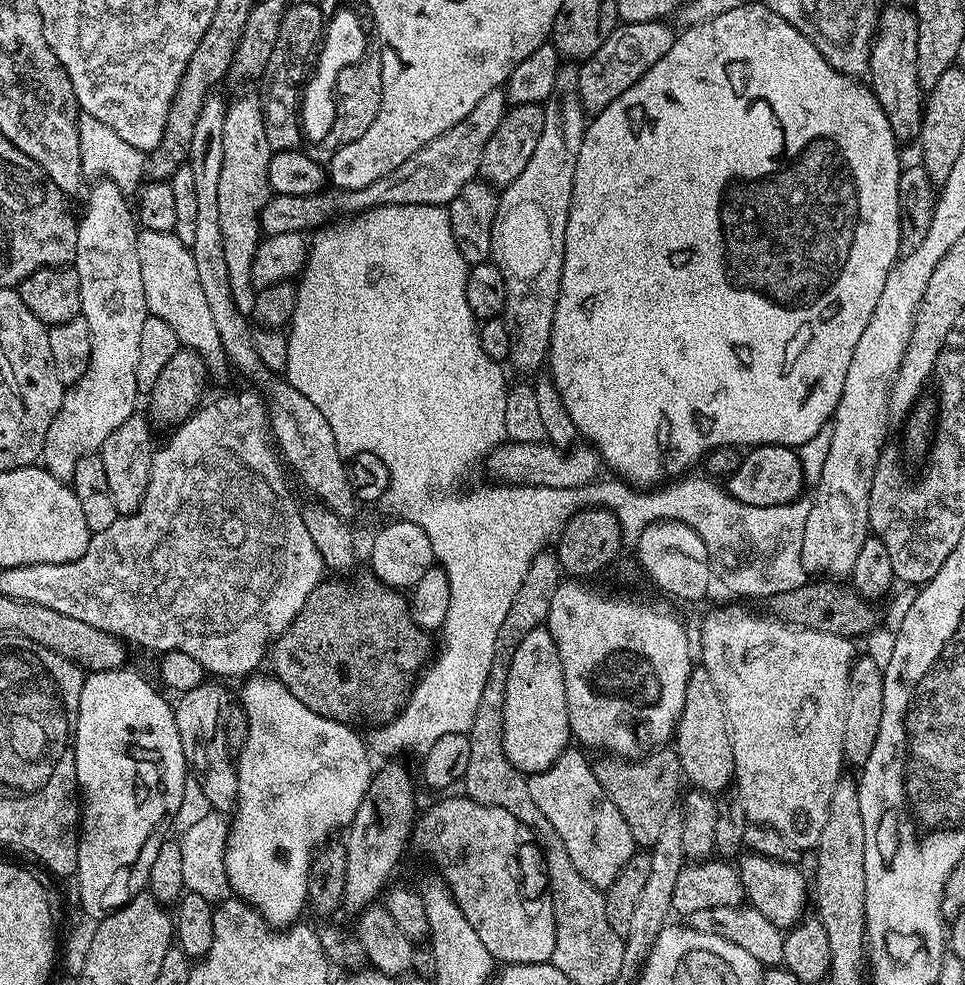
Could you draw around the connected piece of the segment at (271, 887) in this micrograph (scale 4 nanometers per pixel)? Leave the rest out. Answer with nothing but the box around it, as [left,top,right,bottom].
[225,674,374,930]

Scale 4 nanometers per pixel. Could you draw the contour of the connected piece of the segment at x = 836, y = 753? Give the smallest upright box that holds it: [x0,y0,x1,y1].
[698,604,854,850]

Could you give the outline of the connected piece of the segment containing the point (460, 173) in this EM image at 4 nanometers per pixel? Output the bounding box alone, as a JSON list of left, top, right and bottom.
[260,88,508,236]

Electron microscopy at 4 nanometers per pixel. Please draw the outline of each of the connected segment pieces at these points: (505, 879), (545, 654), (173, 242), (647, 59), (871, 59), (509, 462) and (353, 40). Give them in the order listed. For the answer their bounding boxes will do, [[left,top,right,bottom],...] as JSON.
[[414,794,554,964],[502,626,573,774],[137,230,226,373],[578,20,677,112],[868,4,924,141],[487,442,602,488],[300,9,368,144]]

